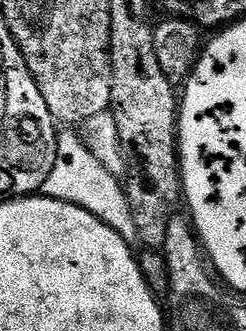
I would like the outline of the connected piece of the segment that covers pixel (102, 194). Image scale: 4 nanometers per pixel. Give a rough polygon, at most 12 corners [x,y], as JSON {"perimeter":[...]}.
{"perimeter":[[68,127],[43,196],[139,242],[125,186]]}

